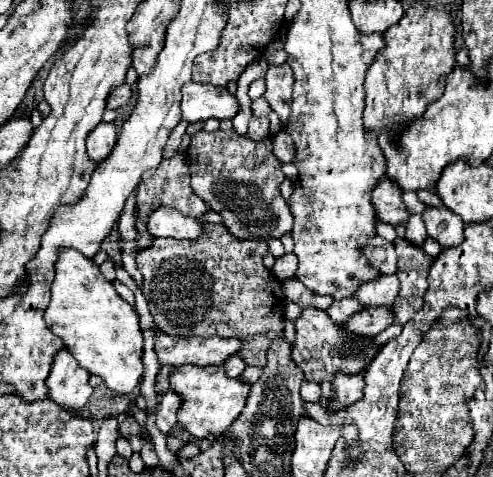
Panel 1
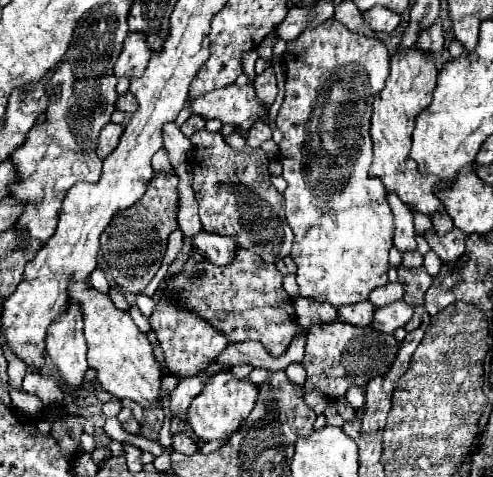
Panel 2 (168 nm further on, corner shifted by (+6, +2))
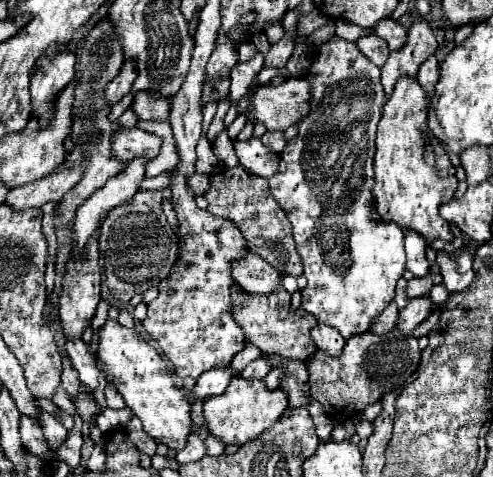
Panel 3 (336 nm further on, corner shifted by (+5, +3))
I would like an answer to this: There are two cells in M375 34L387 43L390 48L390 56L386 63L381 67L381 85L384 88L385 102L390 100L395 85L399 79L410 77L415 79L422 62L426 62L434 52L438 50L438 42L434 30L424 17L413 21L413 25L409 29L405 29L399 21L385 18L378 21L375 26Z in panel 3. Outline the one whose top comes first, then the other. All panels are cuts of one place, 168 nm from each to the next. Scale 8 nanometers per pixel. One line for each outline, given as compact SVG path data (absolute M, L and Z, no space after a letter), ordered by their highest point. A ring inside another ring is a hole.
M424 17L413 21L407 30L406 45L390 52L386 63L381 67L381 85L384 88L385 102L390 100L399 79L415 79L422 62L426 62L438 50L434 30Z
M385 18L378 21L375 26L375 34L387 43L390 52L402 49L407 41L407 29L399 21Z

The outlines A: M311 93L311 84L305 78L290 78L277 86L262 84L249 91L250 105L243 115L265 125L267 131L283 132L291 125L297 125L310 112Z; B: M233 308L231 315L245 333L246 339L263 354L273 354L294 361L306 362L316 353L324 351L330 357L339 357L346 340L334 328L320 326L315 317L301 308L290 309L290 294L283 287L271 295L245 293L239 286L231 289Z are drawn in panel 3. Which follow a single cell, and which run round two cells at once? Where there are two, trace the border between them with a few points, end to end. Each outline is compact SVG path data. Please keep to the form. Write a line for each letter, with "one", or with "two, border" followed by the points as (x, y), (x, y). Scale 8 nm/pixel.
A: one
B: two, border (320, 326), (315, 326), (310, 330), (311, 339), (317, 349)

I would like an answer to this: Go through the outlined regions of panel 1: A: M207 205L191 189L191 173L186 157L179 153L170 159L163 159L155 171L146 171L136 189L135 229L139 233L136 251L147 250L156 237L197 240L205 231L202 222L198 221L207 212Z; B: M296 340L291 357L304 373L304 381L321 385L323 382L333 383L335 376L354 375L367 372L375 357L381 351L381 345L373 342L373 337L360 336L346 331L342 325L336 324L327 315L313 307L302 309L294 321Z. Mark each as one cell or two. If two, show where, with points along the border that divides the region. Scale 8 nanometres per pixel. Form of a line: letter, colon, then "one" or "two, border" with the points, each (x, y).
A: two, border (197, 219), (183, 215), (168, 206), (159, 206), (147, 219), (148, 230), (156, 236)
B: one

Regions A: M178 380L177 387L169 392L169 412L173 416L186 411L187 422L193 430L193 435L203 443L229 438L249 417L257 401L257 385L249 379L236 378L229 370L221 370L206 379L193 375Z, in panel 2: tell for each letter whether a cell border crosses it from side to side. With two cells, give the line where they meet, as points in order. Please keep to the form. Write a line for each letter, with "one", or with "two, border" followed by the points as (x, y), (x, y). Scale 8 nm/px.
A: two, border (206, 379), (203, 388), (190, 401), (186, 411)

